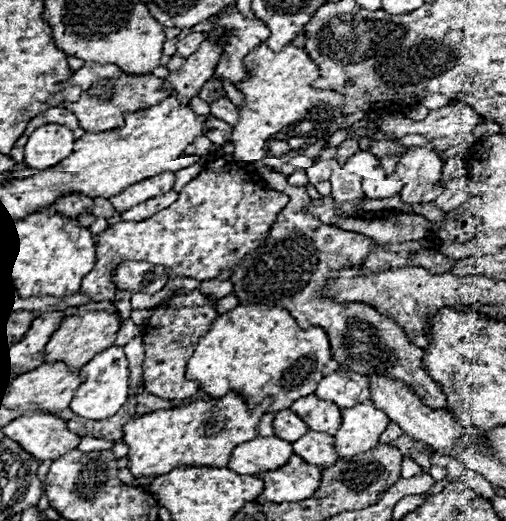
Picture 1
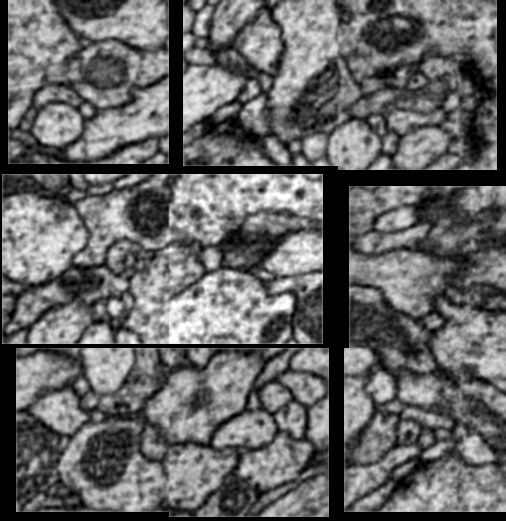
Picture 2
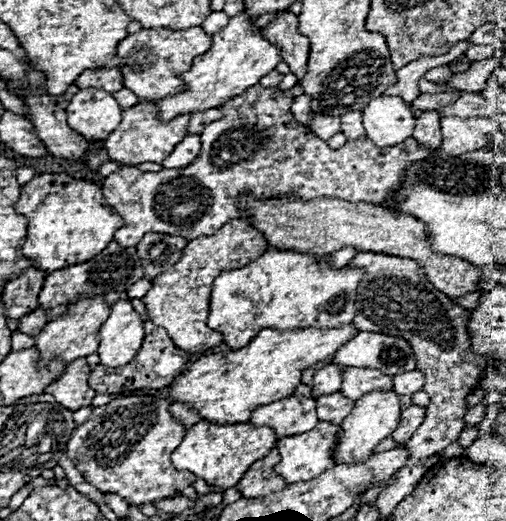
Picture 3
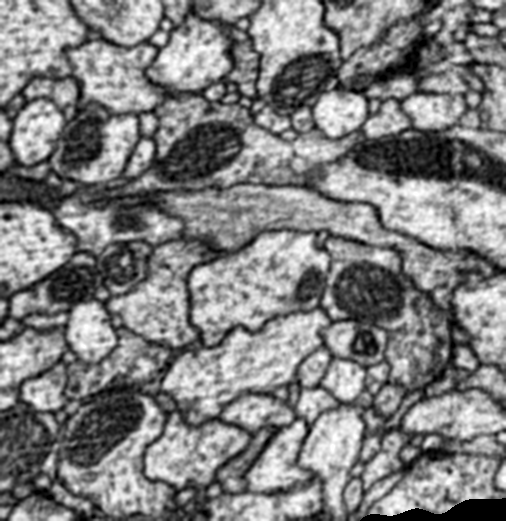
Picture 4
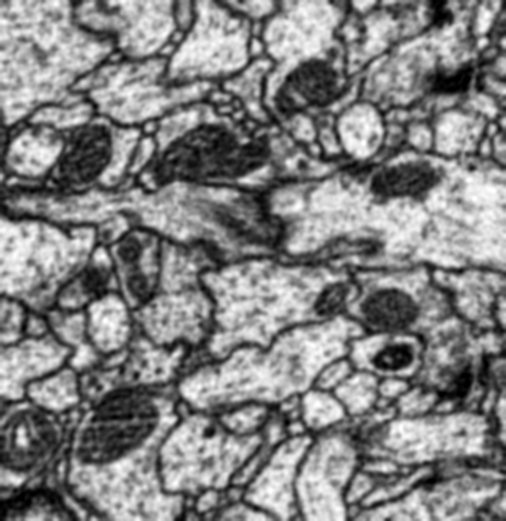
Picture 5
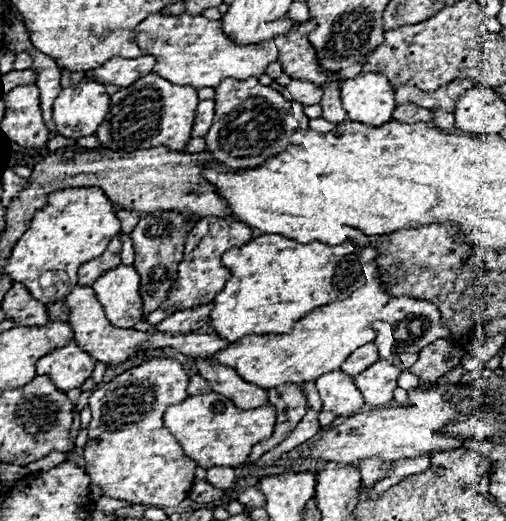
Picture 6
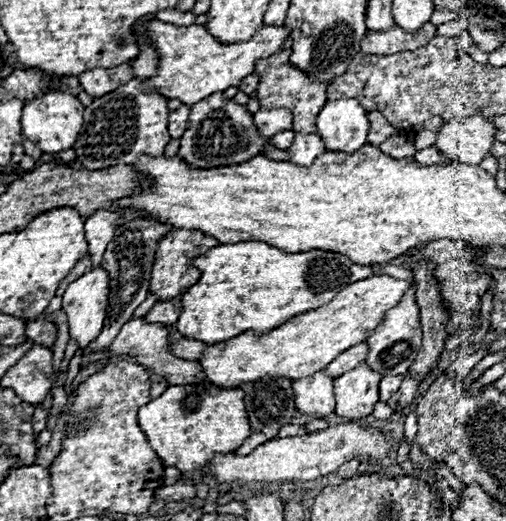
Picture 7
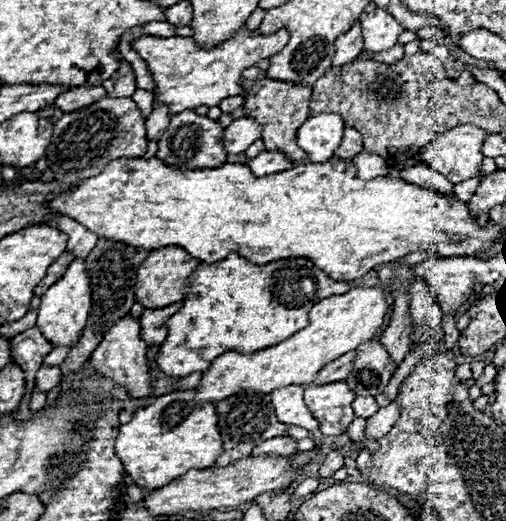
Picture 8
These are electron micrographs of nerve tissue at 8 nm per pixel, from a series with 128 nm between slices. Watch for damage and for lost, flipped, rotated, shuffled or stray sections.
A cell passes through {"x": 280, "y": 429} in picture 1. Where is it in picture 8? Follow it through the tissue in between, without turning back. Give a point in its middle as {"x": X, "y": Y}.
{"x": 339, "y": 370}

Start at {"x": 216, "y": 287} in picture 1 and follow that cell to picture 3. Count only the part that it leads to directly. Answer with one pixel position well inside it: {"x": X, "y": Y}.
{"x": 340, "y": 259}

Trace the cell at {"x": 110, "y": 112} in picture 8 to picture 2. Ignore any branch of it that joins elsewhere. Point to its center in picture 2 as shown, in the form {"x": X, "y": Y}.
{"x": 131, "y": 156}

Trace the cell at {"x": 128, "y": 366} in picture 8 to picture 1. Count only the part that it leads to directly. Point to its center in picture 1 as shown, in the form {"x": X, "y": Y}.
{"x": 267, "y": 454}

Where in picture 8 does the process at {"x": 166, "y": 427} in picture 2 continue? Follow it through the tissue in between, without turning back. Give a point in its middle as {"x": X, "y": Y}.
{"x": 338, "y": 325}

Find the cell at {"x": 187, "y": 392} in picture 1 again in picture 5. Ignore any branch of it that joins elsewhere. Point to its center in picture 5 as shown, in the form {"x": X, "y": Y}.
{"x": 183, "y": 312}

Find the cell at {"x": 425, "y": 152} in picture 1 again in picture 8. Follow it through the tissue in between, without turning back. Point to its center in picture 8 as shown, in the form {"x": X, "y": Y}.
{"x": 457, "y": 154}

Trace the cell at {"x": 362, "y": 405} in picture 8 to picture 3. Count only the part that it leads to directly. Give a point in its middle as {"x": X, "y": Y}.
{"x": 406, "y": 384}

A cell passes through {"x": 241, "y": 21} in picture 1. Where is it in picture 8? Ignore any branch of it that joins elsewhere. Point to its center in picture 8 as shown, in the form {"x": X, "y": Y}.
{"x": 282, "y": 108}

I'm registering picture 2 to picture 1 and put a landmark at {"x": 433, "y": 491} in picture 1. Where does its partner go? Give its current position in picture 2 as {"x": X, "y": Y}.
{"x": 430, "y": 455}

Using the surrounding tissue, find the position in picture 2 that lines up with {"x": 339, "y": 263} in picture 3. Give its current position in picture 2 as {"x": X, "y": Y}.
{"x": 286, "y": 277}

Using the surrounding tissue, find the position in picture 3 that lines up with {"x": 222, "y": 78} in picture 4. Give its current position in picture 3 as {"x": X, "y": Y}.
{"x": 276, "y": 61}

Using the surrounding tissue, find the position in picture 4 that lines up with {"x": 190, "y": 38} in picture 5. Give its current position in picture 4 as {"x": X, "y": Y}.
{"x": 180, "y": 29}

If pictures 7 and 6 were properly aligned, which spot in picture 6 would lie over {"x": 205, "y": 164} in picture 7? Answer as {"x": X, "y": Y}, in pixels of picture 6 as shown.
{"x": 239, "y": 148}

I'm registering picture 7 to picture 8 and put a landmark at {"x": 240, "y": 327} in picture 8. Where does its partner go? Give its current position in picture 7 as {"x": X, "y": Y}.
{"x": 264, "y": 303}

